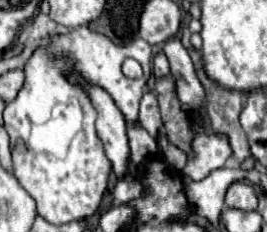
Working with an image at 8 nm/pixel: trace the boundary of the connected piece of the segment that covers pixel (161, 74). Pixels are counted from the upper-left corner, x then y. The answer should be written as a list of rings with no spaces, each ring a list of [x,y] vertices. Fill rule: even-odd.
[[[158,54],[154,56],[154,66],[152,66],[152,72],[156,76],[156,80],[162,80],[166,76],[170,76],[170,66],[168,66],[168,60],[164,54]]]

